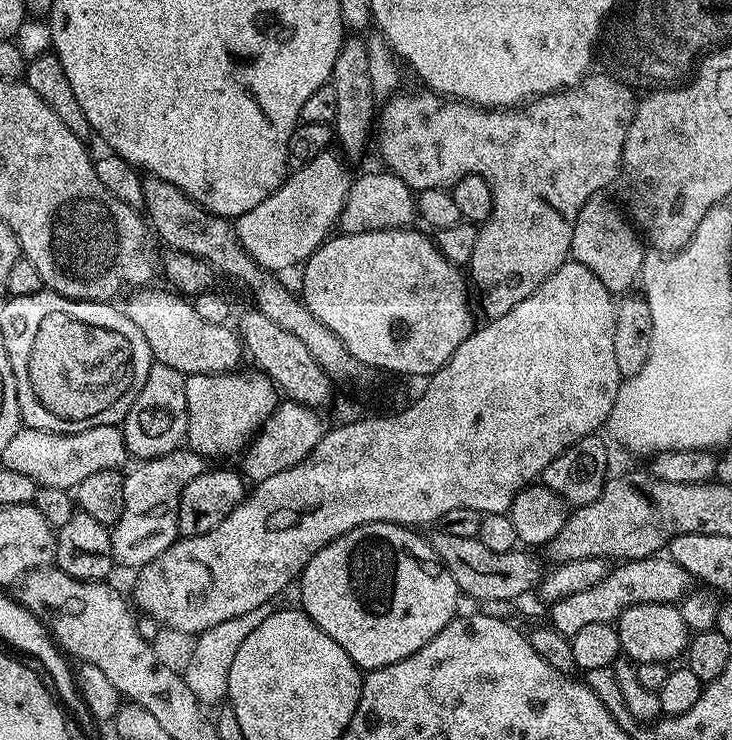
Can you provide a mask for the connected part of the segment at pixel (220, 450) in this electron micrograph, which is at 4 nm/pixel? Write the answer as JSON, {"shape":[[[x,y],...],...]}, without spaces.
{"shape":[[[252,370],[249,376],[240,375],[239,371],[219,372],[194,374],[186,379],[186,444],[191,451],[209,461],[220,460],[223,456],[239,457],[276,409],[278,389],[267,376],[256,370]]]}

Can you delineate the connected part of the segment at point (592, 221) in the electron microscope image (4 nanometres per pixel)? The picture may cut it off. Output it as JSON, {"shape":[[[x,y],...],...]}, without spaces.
{"shape":[[[606,196],[592,197],[579,211],[571,239],[571,259],[586,266],[613,294],[624,294],[633,289],[630,287],[639,281],[646,255],[637,229],[627,215],[622,210],[621,212],[612,201],[606,199]]]}

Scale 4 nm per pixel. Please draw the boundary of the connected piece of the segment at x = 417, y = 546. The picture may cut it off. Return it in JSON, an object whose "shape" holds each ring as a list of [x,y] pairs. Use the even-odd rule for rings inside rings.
{"shape":[[[363,524],[320,548],[298,577],[299,607],[350,654],[361,670],[390,666],[410,658],[458,615],[454,578],[450,578],[434,554],[431,543],[416,532],[419,531],[402,524]]]}

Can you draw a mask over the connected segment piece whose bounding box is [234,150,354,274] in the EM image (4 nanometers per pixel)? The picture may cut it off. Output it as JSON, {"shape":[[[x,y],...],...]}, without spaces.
{"shape":[[[332,150],[318,154],[318,158],[306,166],[295,169],[266,202],[258,202],[254,210],[246,210],[246,214],[235,217],[236,236],[250,259],[280,274],[283,268],[303,265],[318,251],[339,225],[342,206],[354,179],[343,162]]]}

